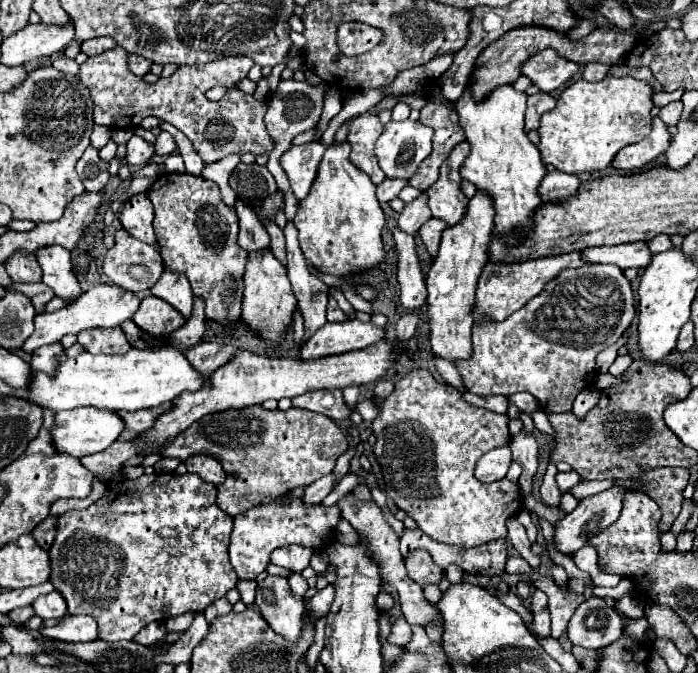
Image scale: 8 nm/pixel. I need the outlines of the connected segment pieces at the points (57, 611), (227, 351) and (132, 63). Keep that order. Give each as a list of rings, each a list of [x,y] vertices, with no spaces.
[[[57,591],[39,595],[31,607],[41,619],[61,619],[67,615],[67,605],[63,603],[63,597]]]
[[[199,343],[185,351],[187,361],[201,373],[211,375],[215,369],[219,369],[223,363],[227,363],[233,357],[235,349],[231,345],[223,343]]]
[[[129,55],[129,67],[131,67],[131,71],[135,73],[135,75],[139,75],[139,77],[143,77],[143,75],[147,75],[149,71],[151,71],[151,61],[147,61],[147,59],[143,59],[143,57],[137,57],[137,55]]]

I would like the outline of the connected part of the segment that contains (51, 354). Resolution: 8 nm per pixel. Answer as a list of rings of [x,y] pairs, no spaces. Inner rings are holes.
[[[59,343],[53,345],[45,345],[33,351],[33,359],[31,359],[31,369],[39,369],[39,371],[47,371],[47,373],[55,373],[55,367],[65,359],[65,351]]]

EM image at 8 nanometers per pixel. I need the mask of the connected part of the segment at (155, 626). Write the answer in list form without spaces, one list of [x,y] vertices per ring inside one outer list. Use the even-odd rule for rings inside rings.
[[[155,621],[155,623],[149,623],[147,627],[143,627],[135,637],[133,641],[135,643],[143,643],[143,645],[151,645],[151,643],[157,643],[159,639],[163,639],[167,633],[165,633],[165,625]]]

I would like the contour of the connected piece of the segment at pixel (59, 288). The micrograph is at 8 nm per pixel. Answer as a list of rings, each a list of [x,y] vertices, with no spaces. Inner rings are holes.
[[[41,247],[35,257],[43,269],[43,283],[49,285],[57,297],[77,299],[81,295],[79,281],[71,269],[71,253],[65,247]]]

